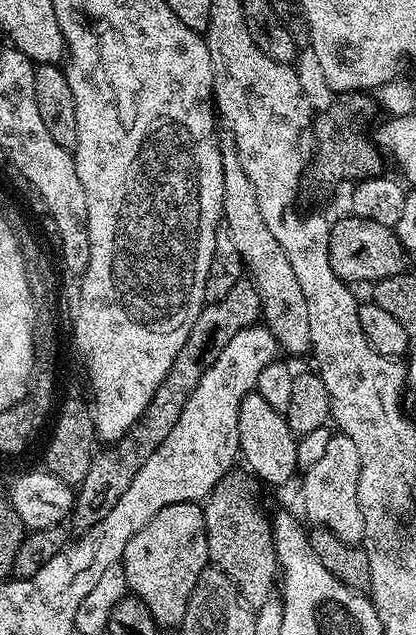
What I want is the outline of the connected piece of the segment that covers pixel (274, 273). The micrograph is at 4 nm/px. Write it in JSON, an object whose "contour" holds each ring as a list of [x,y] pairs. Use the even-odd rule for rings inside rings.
{"contour":[[[231,143],[222,144],[221,158],[223,159],[223,207],[221,208],[221,215],[223,220],[227,223],[227,227],[231,231],[231,239],[235,242],[236,249],[239,250],[242,266],[244,266],[247,270],[253,286],[259,291],[259,297],[261,299],[260,320],[263,322],[265,328],[271,331],[271,335],[275,338],[278,346],[280,346],[284,352],[286,349],[289,353],[308,354],[311,350],[311,322],[309,322],[309,318],[307,316],[307,299],[303,299],[303,290],[299,287],[299,279],[295,279],[295,271],[291,268],[291,259],[287,259],[287,255],[283,251],[283,247],[279,247],[279,239],[275,239],[275,235],[271,235],[271,231],[267,231],[267,223],[263,223],[263,211],[259,211],[259,199],[255,195],[255,187],[251,187],[251,181],[247,179],[247,173],[243,171],[243,167],[239,163],[239,155],[237,154],[236,147]]]}

